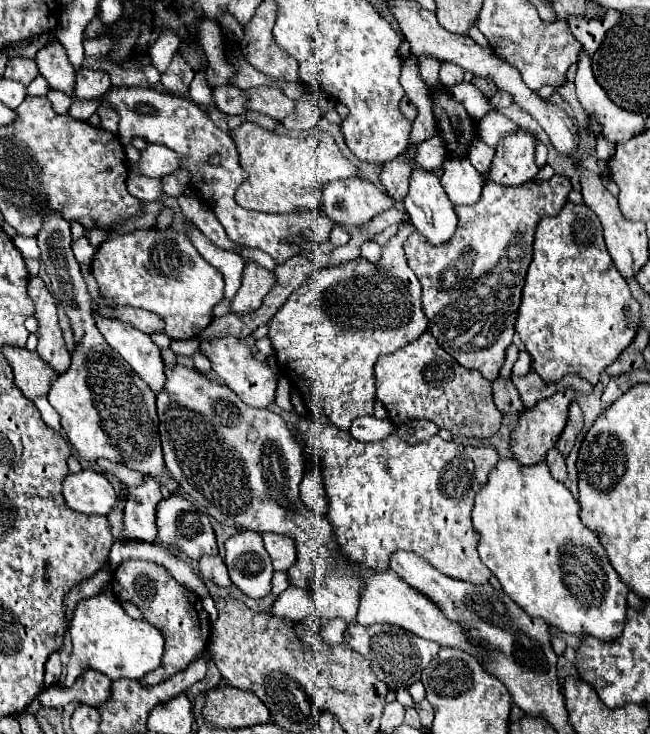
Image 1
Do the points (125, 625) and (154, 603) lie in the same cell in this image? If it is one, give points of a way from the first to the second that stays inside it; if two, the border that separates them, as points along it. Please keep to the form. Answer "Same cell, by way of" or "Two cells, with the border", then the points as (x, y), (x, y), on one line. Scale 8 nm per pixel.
Two cells, with the border (165, 645), (162, 632), (159, 632), (159, 629), (156, 629), (154, 625), (148, 623), (148, 621), (146, 621), (143, 618)

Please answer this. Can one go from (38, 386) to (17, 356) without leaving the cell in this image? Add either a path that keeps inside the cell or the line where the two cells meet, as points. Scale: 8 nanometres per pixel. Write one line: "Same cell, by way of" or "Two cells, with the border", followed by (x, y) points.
Same cell, by way of (27, 373)

